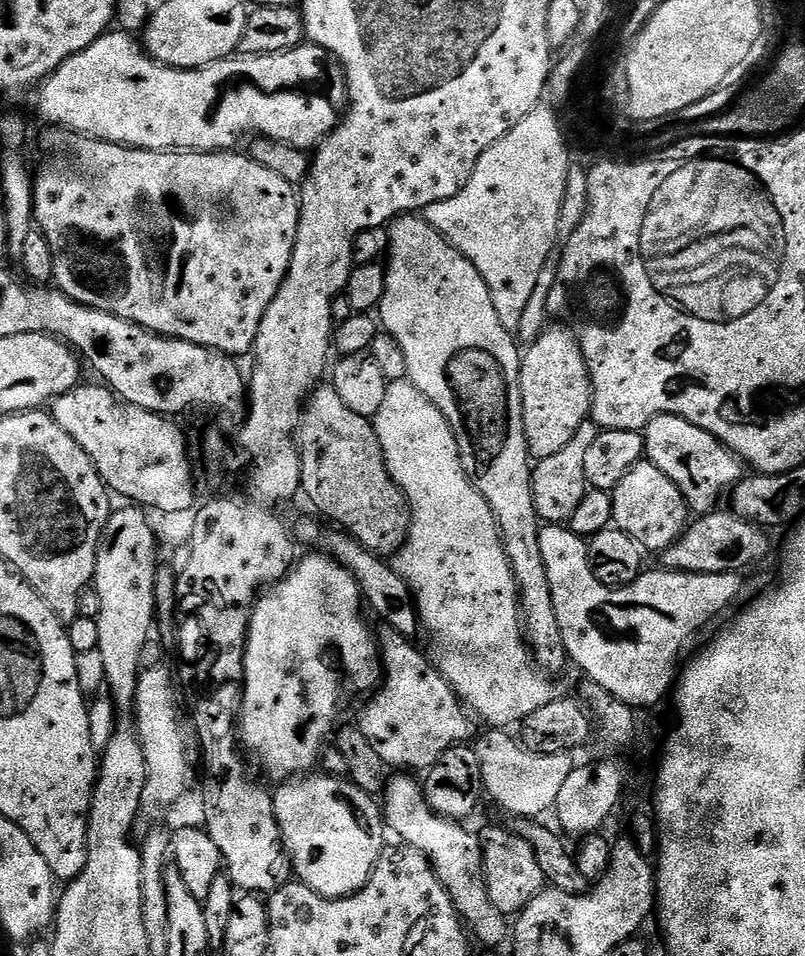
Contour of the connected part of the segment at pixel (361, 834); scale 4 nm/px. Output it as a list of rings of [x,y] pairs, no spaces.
[[[305,774],[279,785],[272,797],[276,821],[284,839],[286,855],[292,860],[295,879],[328,900],[352,896],[368,881],[372,868],[386,847],[386,825],[382,819],[382,808],[371,795],[363,792],[351,779]]]

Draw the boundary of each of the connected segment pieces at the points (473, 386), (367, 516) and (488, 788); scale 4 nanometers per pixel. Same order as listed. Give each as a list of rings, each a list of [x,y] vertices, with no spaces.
[[[405,214],[391,221],[387,233],[388,251],[386,253],[386,261],[388,260],[388,264],[386,263],[386,271],[384,273],[384,293],[378,305],[378,313],[380,312],[380,316],[378,315],[379,323],[382,325],[385,333],[391,335],[401,344],[406,366],[408,367],[407,379],[428,401],[434,406],[438,406],[438,410],[442,410],[442,414],[446,418],[446,422],[458,442],[460,461],[464,467],[464,472],[472,479],[473,486],[480,491],[482,498],[486,498],[486,502],[494,514],[496,524],[500,528],[500,540],[504,544],[506,558],[514,570],[516,587],[520,589],[520,618],[524,633],[524,643],[528,645],[528,650],[535,667],[541,673],[552,674],[548,672],[556,672],[563,664],[566,664],[566,653],[564,651],[564,643],[562,642],[562,634],[558,630],[558,618],[554,614],[554,602],[550,594],[550,578],[546,578],[546,562],[542,562],[542,546],[540,545],[542,521],[536,515],[536,507],[534,506],[534,494],[532,493],[533,465],[530,463],[528,443],[526,442],[524,423],[522,422],[522,394],[520,393],[521,349],[519,347],[516,349],[517,341],[514,339],[513,333],[505,329],[502,322],[499,321],[498,314],[495,313],[494,302],[491,301],[491,291],[483,280],[483,275],[437,228],[430,226],[427,220],[419,215]]]
[[[320,386],[302,409],[296,446],[300,450],[300,487],[309,502],[367,552],[381,558],[399,552],[412,524],[412,510],[404,492],[390,478],[375,423],[354,414],[335,388]]]
[[[488,730],[474,747],[480,759],[480,779],[483,791],[504,812],[513,812],[516,818],[536,818],[539,812],[553,807],[566,778],[574,767],[573,757],[567,752],[534,754],[519,739],[512,740],[504,730]]]

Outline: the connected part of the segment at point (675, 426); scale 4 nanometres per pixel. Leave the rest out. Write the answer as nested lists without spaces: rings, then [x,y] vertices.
[[[656,416],[642,429],[644,450],[647,463],[658,466],[674,486],[683,494],[689,509],[693,513],[703,514],[713,511],[720,500],[720,495],[729,486],[741,479],[742,461],[739,456],[714,438],[706,430],[686,422],[681,416]]]

